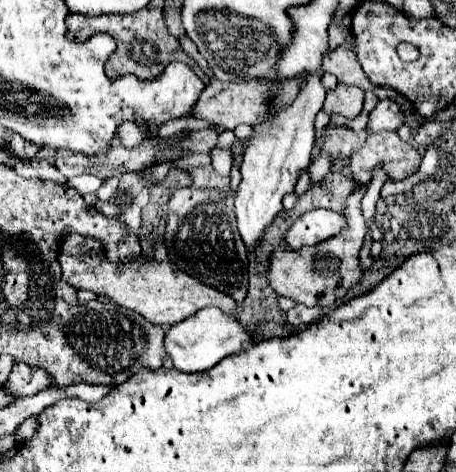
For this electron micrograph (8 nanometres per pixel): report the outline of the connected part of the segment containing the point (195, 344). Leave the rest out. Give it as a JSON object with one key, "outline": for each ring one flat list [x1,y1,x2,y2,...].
{"outline":[[206,307,196,315,176,323,164,337,164,349,178,371,200,373,212,369,224,357,238,353,244,341,250,341,250,335,244,331,244,327,238,323,236,317,220,313,216,311,216,307]]}

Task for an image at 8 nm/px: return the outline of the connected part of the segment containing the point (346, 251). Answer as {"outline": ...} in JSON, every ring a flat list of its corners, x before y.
{"outline":[[362,187,360,191,356,191,354,195,348,197,348,207,344,211,344,217,348,221,348,227,332,237,326,239,318,245,312,247,302,247,302,249,274,249,272,251,272,263,270,263,270,273,268,273,268,283,270,287,288,299,294,299,296,303,302,305,320,305,320,307,330,307,336,301,344,299,348,289,358,285,362,281,362,269,360,269,360,247,364,243,364,235,366,235,366,223,362,217,362,209,360,209,360,199,364,195,366,187]]}

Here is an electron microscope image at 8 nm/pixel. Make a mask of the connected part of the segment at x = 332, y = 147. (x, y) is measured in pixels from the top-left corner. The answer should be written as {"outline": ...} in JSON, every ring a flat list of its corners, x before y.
{"outline":[[328,123,318,139,322,153,330,153,332,161,340,161,350,157,352,151,360,149,366,141,366,131,352,131,346,125,332,125]]}

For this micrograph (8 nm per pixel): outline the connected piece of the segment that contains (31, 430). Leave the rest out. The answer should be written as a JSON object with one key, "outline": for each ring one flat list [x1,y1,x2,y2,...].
{"outline":[[32,417,32,419,26,419,18,429,16,429,16,441,18,443,28,443,32,437,34,437,34,433,36,433,36,429,38,429,38,419,36,417]]}

